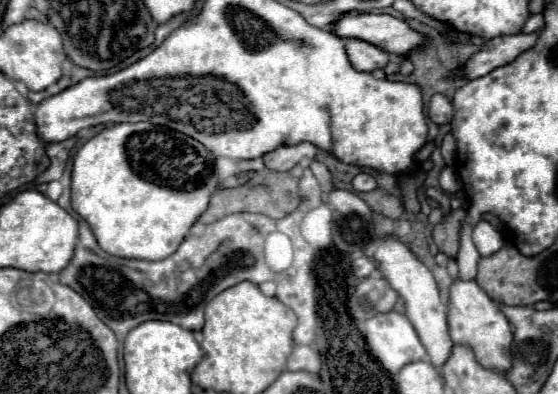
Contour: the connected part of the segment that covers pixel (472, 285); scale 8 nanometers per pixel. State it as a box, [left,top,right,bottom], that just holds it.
[448,279,512,371]

